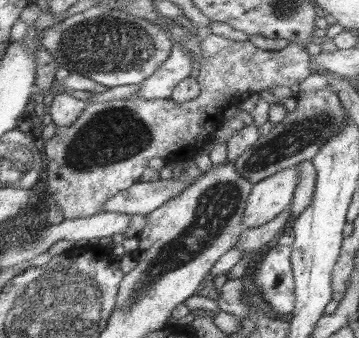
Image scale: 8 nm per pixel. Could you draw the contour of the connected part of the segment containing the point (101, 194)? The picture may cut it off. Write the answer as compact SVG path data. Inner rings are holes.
M203 34L200 46L203 53L196 58L200 64L200 73L195 79L200 83L201 91L196 98L182 103L172 98L152 100L137 97L88 103L72 126L58 127L55 135L44 142L49 170L44 180L48 202L46 211L57 206L65 220L88 218L104 212L102 208L106 200L138 183L152 158L176 162L182 157L200 152L200 148L210 142L212 132L222 122L222 102L234 104L240 102L240 96L248 92L258 92L275 86L290 87L310 77L315 69L311 64L312 56L308 55L305 47L290 42L282 50L269 51L262 50L249 40L230 40L217 34Z

